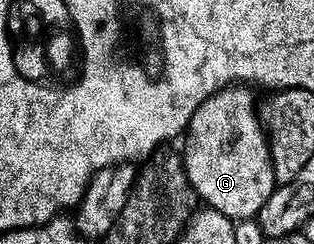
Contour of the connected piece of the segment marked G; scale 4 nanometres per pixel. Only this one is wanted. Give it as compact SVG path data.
M231 84L208 96L208 100L204 100L204 104L200 104L196 112L192 112L192 120L184 131L186 143L180 147L182 167L194 193L209 209L220 212L231 220L257 218L268 196L272 196L276 187L267 132L259 117L256 102L254 106L254 94L250 90L253 89L246 84Z

